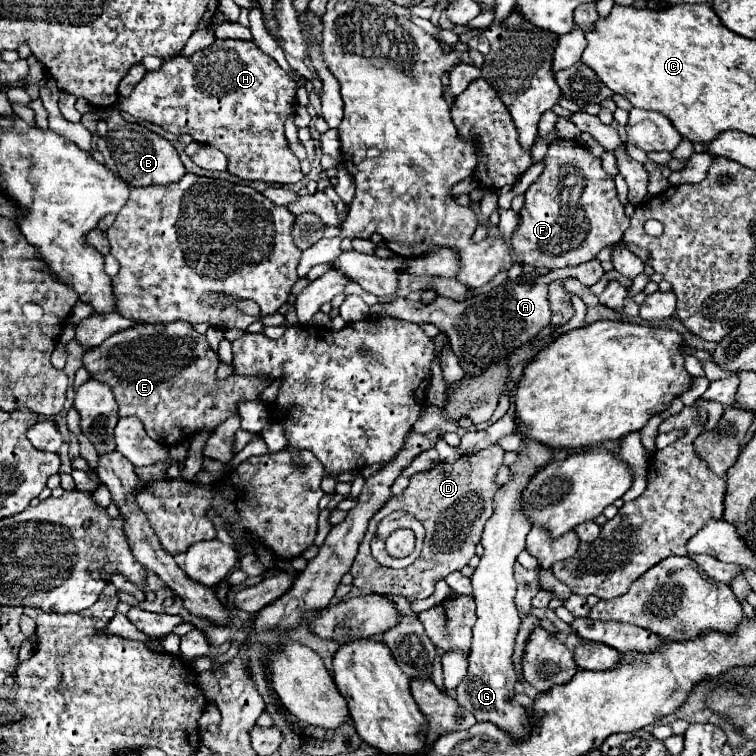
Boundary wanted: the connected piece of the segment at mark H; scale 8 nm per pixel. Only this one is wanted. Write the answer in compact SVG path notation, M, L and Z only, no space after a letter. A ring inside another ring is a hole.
M216 40L208 48L190 58L174 56L164 60L156 72L146 76L134 86L128 98L118 100L118 108L134 118L162 126L166 132L180 136L190 134L194 142L208 144L226 154L226 170L242 180L262 180L268 184L294 184L304 178L298 158L290 152L284 136L284 122L290 104L296 98L296 82L278 66L274 58L264 54L254 40Z

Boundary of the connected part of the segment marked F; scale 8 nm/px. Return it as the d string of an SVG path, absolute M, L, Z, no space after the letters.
M558 138L546 154L546 168L542 176L524 194L524 208L518 214L518 228L512 236L512 250L518 262L546 268L566 268L584 264L612 244L618 244L630 220L624 216L624 206L618 202L614 176L602 170L602 160L592 156L590 150L576 140Z

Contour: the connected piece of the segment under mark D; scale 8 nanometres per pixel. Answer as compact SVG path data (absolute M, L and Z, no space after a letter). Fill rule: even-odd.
M490 446L476 454L464 454L454 464L438 464L432 470L418 472L410 478L408 488L400 496L392 496L386 506L372 516L370 526L360 542L358 556L350 568L350 574L354 576L354 586L364 588L374 594L396 594L410 600L416 598L428 598L434 590L434 584L438 580L444 580L450 572L462 570L474 556L474 548L480 542L482 530L486 520L492 516L492 496L500 488L494 484L494 474L498 472L504 458L504 450L500 446ZM394 510L404 510L412 516L416 516L424 528L426 538L422 546L420 558L412 562L412 566L406 566L402 570L392 570L386 566L380 566L372 552L370 552L370 540L374 536L374 530L378 526L378 520L388 516Z

